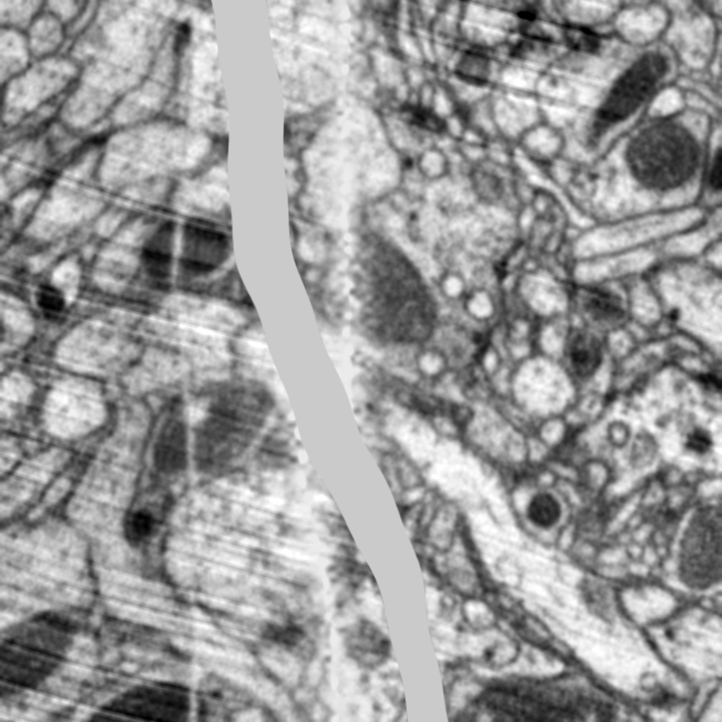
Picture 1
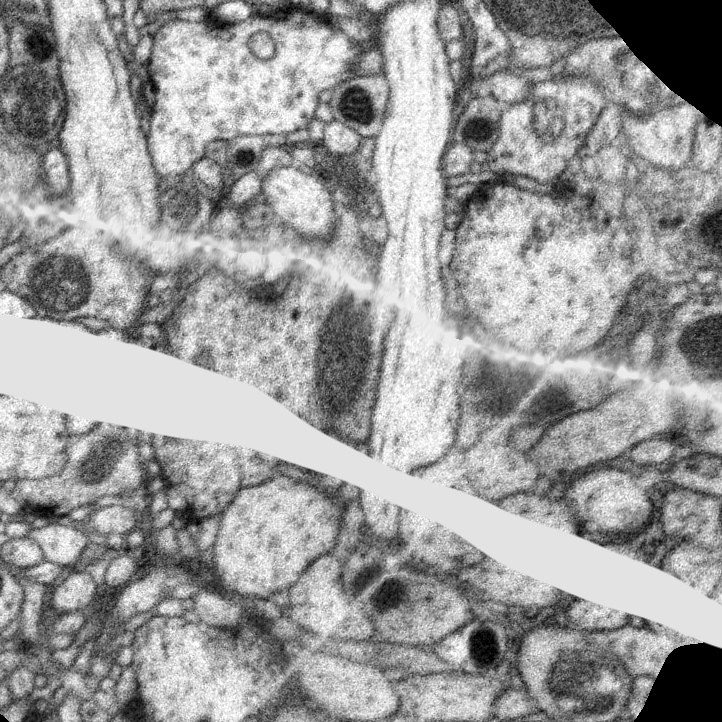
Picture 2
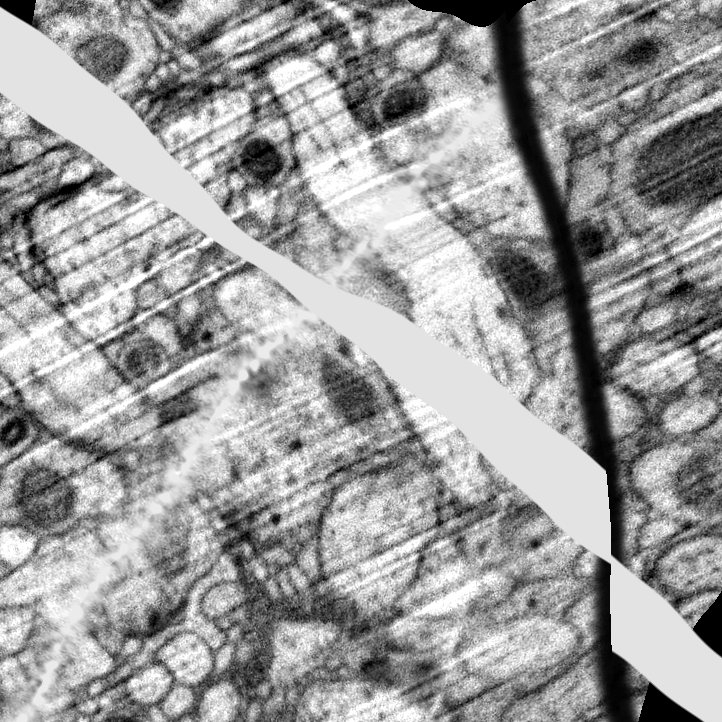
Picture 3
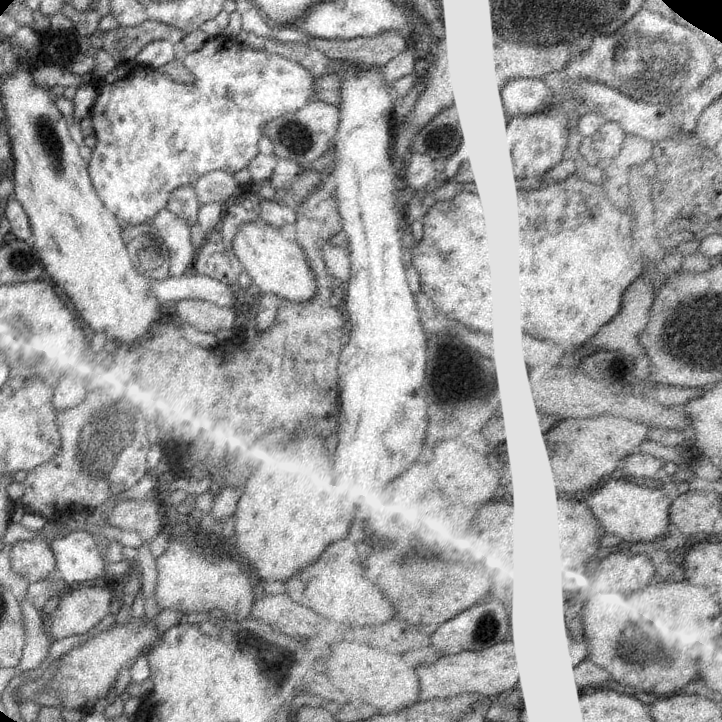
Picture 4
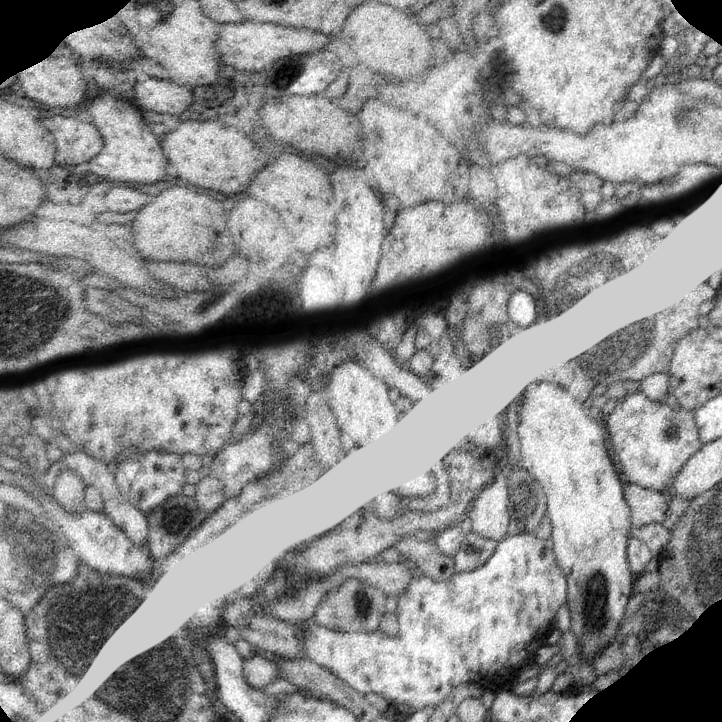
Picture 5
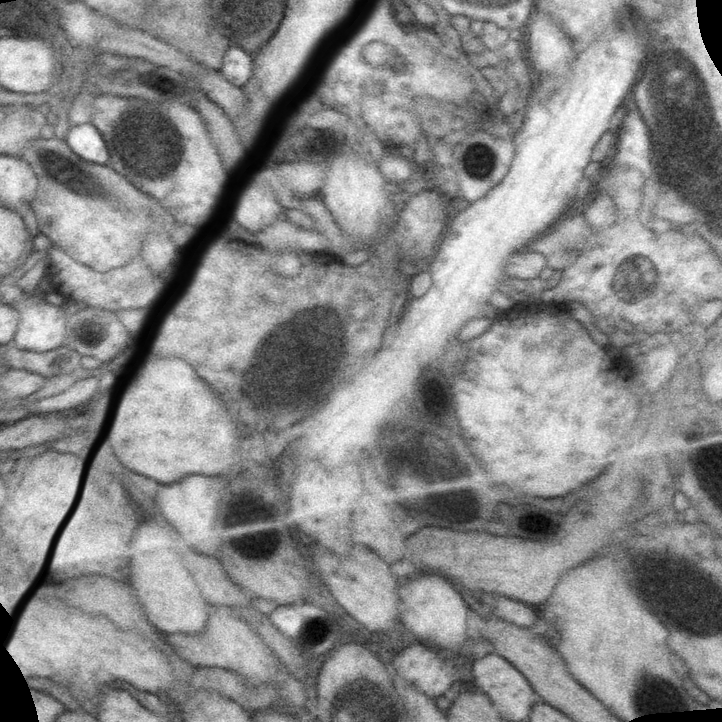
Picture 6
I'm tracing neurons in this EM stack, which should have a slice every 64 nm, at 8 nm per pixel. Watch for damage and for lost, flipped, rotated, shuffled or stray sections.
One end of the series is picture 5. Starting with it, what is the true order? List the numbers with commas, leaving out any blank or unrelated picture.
5, 4, 3, 2, 6, 1

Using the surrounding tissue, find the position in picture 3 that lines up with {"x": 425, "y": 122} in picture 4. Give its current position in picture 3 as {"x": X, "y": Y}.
{"x": 379, "y": 92}

